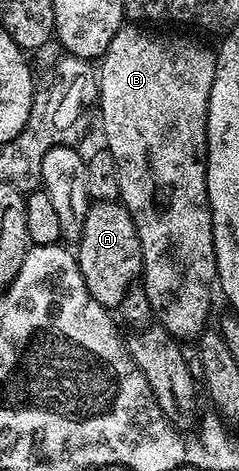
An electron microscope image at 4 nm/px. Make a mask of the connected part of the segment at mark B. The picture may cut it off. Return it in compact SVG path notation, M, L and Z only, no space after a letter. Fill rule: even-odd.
M125 24L125 25L123 25L123 26L121 26L121 27L120 27L120 31L118 31L118 33L116 33L116 35L115 35L115 36L114 36L114 40L110 40L110 48L106 48L106 52L105 52L105 53L104 53L104 55L102 55L102 57L101 57L101 58L100 58L100 59L99 59L99 62L98 62L98 81L99 81L99 84L100 84L100 92L99 92L99 95L98 95L98 111L99 111L99 110L100 110L100 122L101 122L101 124L102 124L102 125L104 125L104 142L103 142L103 145L104 145L104 146L105 146L105 147L106 147L106 149L108 149L108 150L109 150L109 152L110 152L110 153L111 153L111 154L112 154L112 155L113 155L113 156L114 156L114 161L116 161L116 163L117 163L117 164L118 164L118 188L119 188L119 189L120 189L120 196L119 196L119 201L120 201L120 202L121 202L121 203L122 203L122 204L123 204L123 206L125 206L125 208L126 208L126 209L127 209L127 210L128 210L128 211L129 211L129 212L130 212L130 216L131 216L131 217L132 217L132 219L133 219L133 220L134 220L134 228L135 228L135 229L136 229L136 231L137 231L137 232L138 232L138 240L139 240L139 241L140 241L140 243L141 243L141 244L142 244L142 260L143 260L143 261L144 261L144 269L143 269L143 271L142 271L142 285L143 285L143 288L144 288L144 291L145 291L145 292L146 292L146 296L150 296L150 308L151 308L151 309L152 309L152 312L153 312L153 315L154 315L154 318L155 318L155 321L156 321L156 322L157 322L157 323L159 323L159 325L161 325L161 326L164 326L164 327L166 327L166 329L168 329L168 330L169 330L169 331L170 331L170 332L171 332L171 334L172 334L172 337L173 337L173 338L175 338L175 339L177 339L177 340L192 340L192 339L195 339L195 338L196 338L196 337L197 337L197 335L199 335L199 334L200 334L200 333L201 333L201 331L203 331L203 330L204 330L204 329L205 329L205 327L207 327L207 326L208 326L208 325L209 325L209 322L208 322L208 309L210 309L210 308L211 308L211 306L212 306L212 290L213 290L213 294L214 294L214 287L215 287L215 286L216 286L216 285L217 285L217 282L218 282L218 279L217 279L217 276L216 276L216 253L215 253L215 252L214 252L214 232L213 232L213 231L212 231L212 209L211 209L211 208L210 208L210 204L209 204L209 203L208 203L208 105L209 105L209 104L210 104L210 88L214 88L214 76L215 76L215 75L216 75L216 50L215 50L215 49L213 49L213 47L211 47L211 48L210 48L210 47L208 47L208 46L203 46L203 44L202 44L202 43L200 43L200 42L195 42L195 40L194 40L194 39L192 39L192 38L183 38L183 36L182 36L182 35L180 35L180 34L183 34L183 33L180 33L180 32L172 32L172 33L176 33L176 34L159 34L159 32L158 32L158 31L156 31L156 30L159 30L159 29L156 29L156 28L145 28L145 27L144 27L144 26L143 26L143 25L140 25L140 24Z

